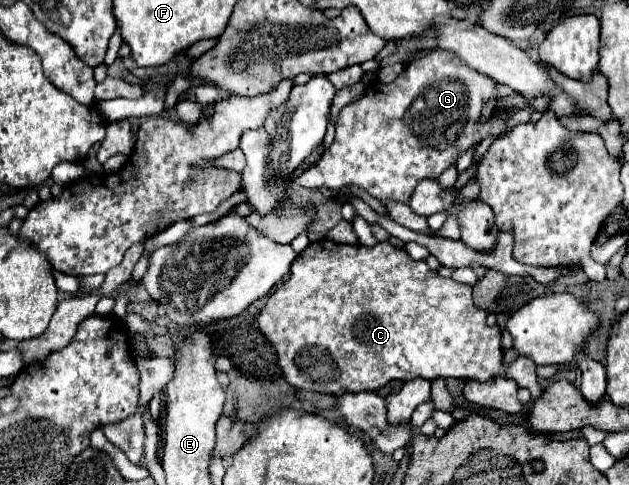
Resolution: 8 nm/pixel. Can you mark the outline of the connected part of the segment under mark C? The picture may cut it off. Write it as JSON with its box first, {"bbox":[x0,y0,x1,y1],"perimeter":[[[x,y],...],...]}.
{"bbox":[257,243,543,401],"perimeter":[[[311,243],[293,261],[289,279],[271,293],[257,323],[267,341],[275,347],[287,383],[299,389],[343,395],[377,391],[395,379],[491,379],[493,375],[509,375],[519,387],[531,391],[533,401],[543,395],[533,361],[519,357],[513,365],[503,365],[501,331],[489,319],[487,311],[475,307],[471,285],[429,271],[425,261],[413,261],[403,249],[395,249],[389,243],[377,243],[375,247]]]}

